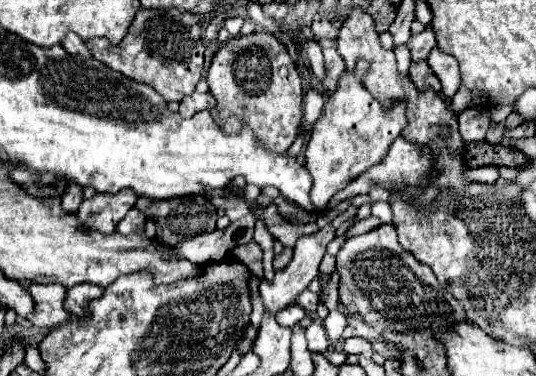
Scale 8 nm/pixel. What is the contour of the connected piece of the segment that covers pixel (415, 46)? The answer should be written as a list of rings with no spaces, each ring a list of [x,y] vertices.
[[[426,28],[422,34],[418,36],[412,36],[408,40],[408,48],[410,48],[410,54],[414,60],[422,60],[422,58],[428,58],[430,50],[436,46],[436,38],[434,38],[434,32],[430,28]]]

